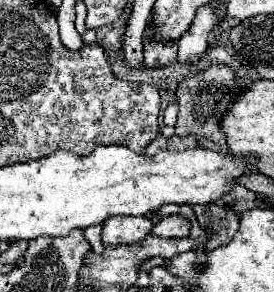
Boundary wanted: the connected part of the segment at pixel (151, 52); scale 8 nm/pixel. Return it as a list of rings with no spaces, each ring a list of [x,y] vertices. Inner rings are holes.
[[[150,25],[144,31],[144,65],[148,69],[154,67],[166,67],[176,61],[176,51],[178,43],[164,43],[164,41],[154,41],[150,37]]]

